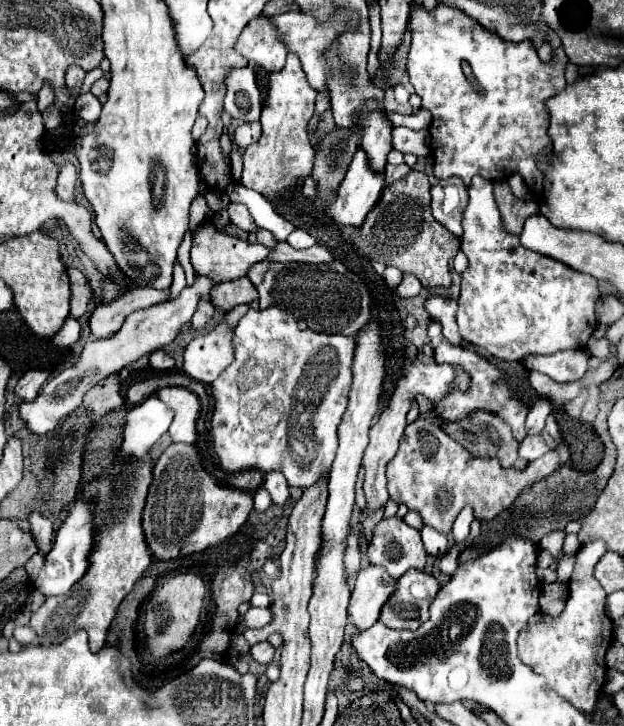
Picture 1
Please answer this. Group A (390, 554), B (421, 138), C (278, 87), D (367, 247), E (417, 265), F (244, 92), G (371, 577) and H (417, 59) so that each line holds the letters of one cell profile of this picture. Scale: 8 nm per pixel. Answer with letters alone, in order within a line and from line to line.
A
B
C
D E
F
G
H

